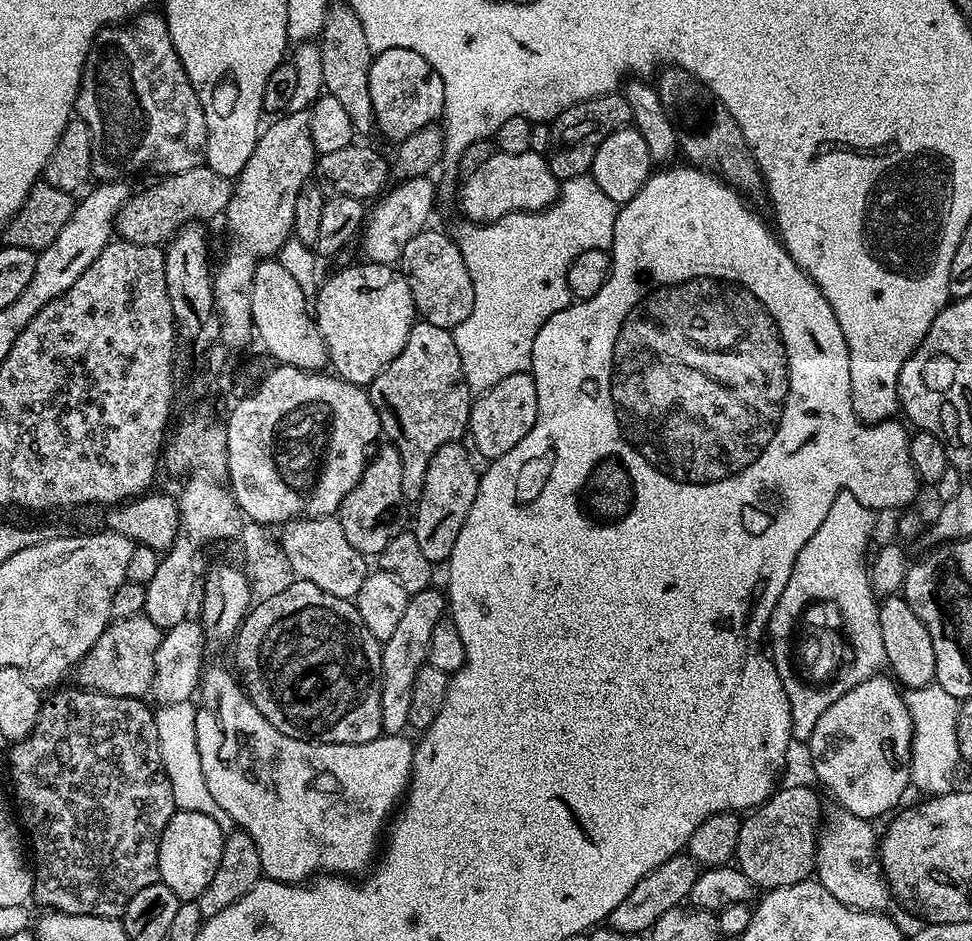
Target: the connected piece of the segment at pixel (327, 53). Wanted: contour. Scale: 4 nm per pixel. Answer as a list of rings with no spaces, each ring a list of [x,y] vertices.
[[[346,2],[333,3],[324,15],[324,28],[319,34],[318,43],[322,58],[324,92],[338,98],[338,103],[346,109],[346,114],[357,133],[375,133],[377,127],[374,104],[370,102],[370,66],[374,54],[366,42],[366,34],[362,30],[362,22],[356,11]]]

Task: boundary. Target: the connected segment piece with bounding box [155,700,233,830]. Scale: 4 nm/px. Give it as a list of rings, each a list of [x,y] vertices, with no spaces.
[[[192,700],[161,704],[155,709],[162,762],[170,778],[174,802],[179,811],[194,810],[198,814],[210,814],[210,818],[214,818],[214,822],[218,822],[220,828],[228,830],[233,827],[230,814],[226,814],[226,810],[222,810],[222,806],[214,802],[214,794],[210,794],[206,786],[206,774],[202,774],[202,758],[198,758],[196,741],[196,710],[197,705]]]

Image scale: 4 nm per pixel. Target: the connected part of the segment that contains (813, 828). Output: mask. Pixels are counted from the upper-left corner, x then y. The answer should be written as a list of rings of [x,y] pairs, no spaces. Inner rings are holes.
[[[792,784],[789,788],[777,787],[764,803],[751,809],[741,819],[734,860],[740,872],[746,874],[746,878],[750,878],[750,882],[757,889],[767,890],[794,886],[794,882],[802,882],[813,875],[816,867],[816,838],[822,827],[820,800],[816,797],[817,789],[813,788],[807,788],[804,784]]]

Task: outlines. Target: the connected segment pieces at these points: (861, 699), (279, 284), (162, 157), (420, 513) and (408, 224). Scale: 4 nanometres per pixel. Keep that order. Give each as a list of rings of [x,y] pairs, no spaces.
[[[877,674],[866,678],[866,682],[858,682],[858,686],[854,686],[854,690],[846,690],[846,694],[842,694],[842,698],[838,698],[838,702],[831,703],[822,713],[822,718],[818,718],[818,726],[814,726],[814,734],[806,742],[806,748],[812,751],[812,768],[816,771],[817,778],[820,779],[821,785],[819,784],[819,787],[821,789],[824,787],[836,799],[835,803],[839,807],[863,820],[875,821],[876,816],[885,815],[884,817],[887,817],[901,803],[899,800],[903,798],[904,791],[909,791],[912,778],[912,719],[910,718],[910,710],[904,701],[904,692],[888,674]]]
[[[269,258],[257,263],[252,283],[252,327],[258,340],[260,336],[264,343],[265,350],[276,359],[277,365],[289,364],[304,372],[319,372],[329,367],[326,342],[310,311],[309,297],[302,290],[302,286],[298,286],[298,282],[294,282],[294,278],[283,269],[279,259]]]
[[[145,10],[131,17],[119,30],[109,26],[99,32],[88,51],[74,112],[86,122],[92,135],[92,176],[97,181],[120,182],[128,178],[124,176],[132,176],[151,164],[160,174],[171,174],[199,168],[205,163],[208,131],[202,102],[198,102],[198,94],[188,80],[170,38],[168,23],[159,11]]]
[[[460,442],[444,444],[436,451],[434,458],[430,458],[422,494],[414,504],[414,531],[418,547],[422,556],[432,566],[443,565],[450,558],[454,542],[458,542],[458,534],[466,522],[466,514],[470,514],[470,506],[474,506],[474,498],[478,494],[480,472],[472,465],[473,453],[467,447],[464,449],[462,445]]]
[[[427,175],[405,179],[396,189],[393,187],[379,199],[380,205],[373,212],[371,209],[362,229],[365,261],[395,265],[402,250],[406,250],[406,242],[410,242],[414,234],[425,231],[427,224],[424,223],[432,216],[432,207],[436,204],[436,190],[438,191],[437,185],[432,185],[428,179]]]

